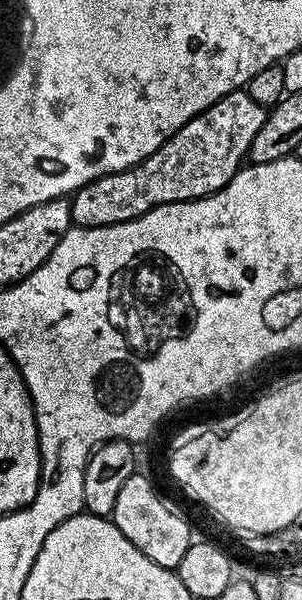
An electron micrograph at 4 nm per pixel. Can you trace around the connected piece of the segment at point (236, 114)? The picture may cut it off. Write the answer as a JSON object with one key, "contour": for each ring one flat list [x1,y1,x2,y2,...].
{"contour":[[236,91,228,97,222,97,216,105,211,105,205,112,199,113,189,123,185,123,185,127,176,131,153,156,146,157,141,164,90,181,85,187,77,190,70,198,72,222,81,229,116,225,145,215,150,209,156,209,159,205,195,201,199,197,208,197,210,193,216,193,221,187,230,183,233,175,239,172,249,147,257,136,257,131,261,131,267,115,268,110,264,105,253,103,253,99,249,99,245,91]]}

